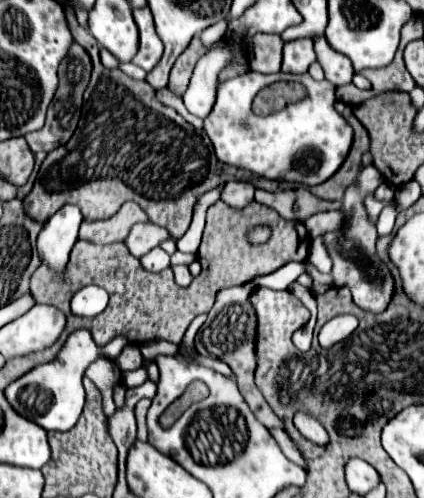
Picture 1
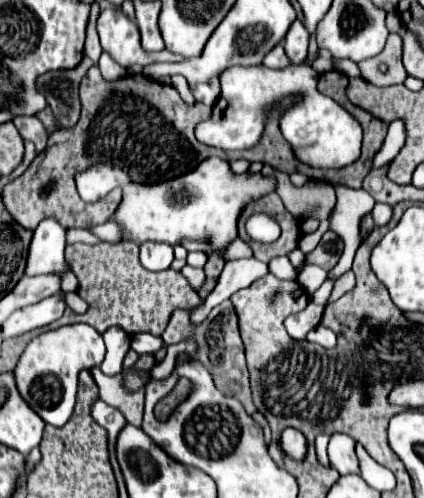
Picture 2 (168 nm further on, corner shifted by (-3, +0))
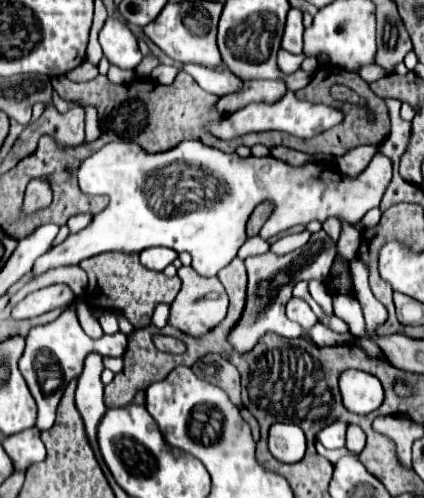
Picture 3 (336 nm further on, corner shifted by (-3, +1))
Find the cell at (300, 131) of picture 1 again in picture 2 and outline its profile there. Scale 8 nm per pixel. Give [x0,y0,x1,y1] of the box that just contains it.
[195,65,363,169]

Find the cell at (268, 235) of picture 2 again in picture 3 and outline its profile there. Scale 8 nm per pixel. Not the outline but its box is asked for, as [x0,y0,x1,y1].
[33,140,391,278]

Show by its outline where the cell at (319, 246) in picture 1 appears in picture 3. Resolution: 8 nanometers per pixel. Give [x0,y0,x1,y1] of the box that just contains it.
[309,280,333,314]

